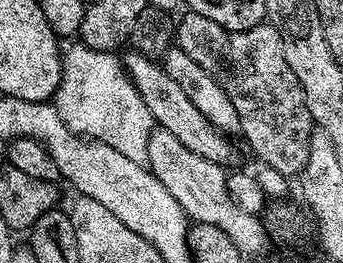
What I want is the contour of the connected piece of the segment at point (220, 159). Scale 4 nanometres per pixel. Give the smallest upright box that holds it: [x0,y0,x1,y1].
[122,52,236,168]

